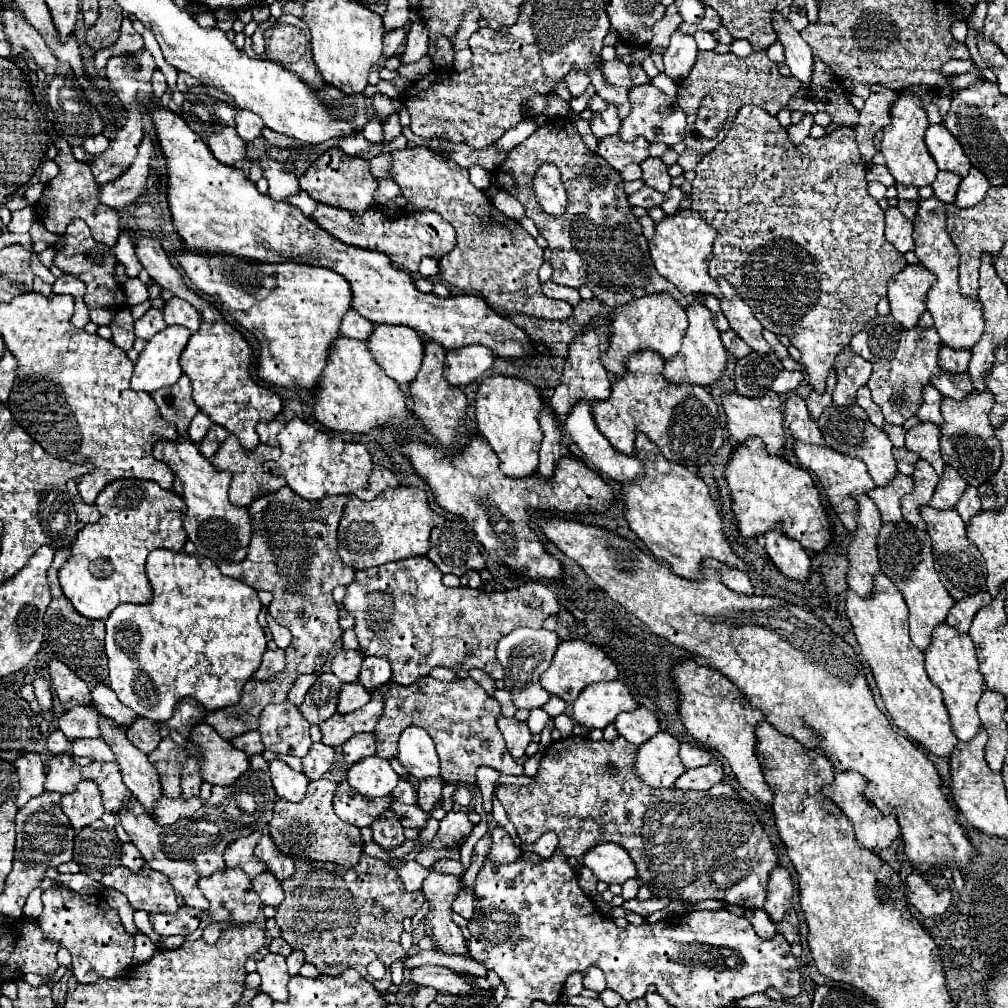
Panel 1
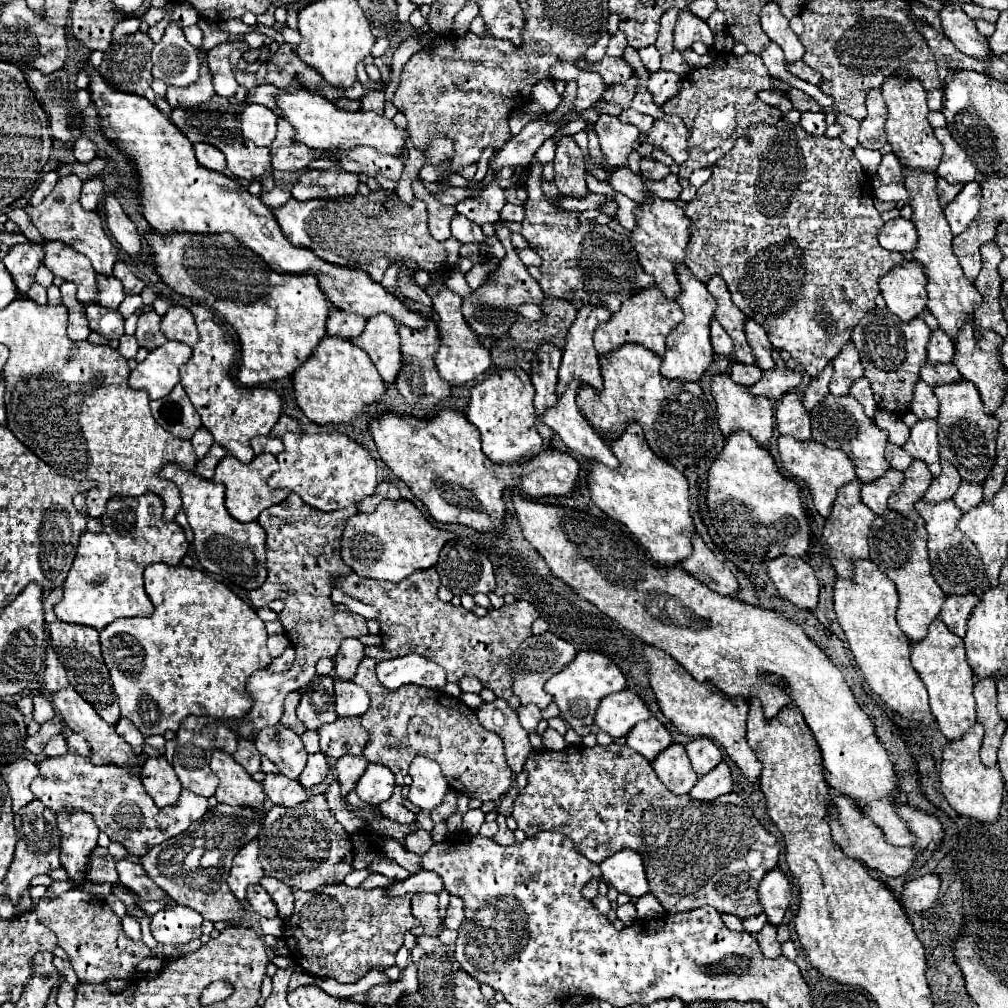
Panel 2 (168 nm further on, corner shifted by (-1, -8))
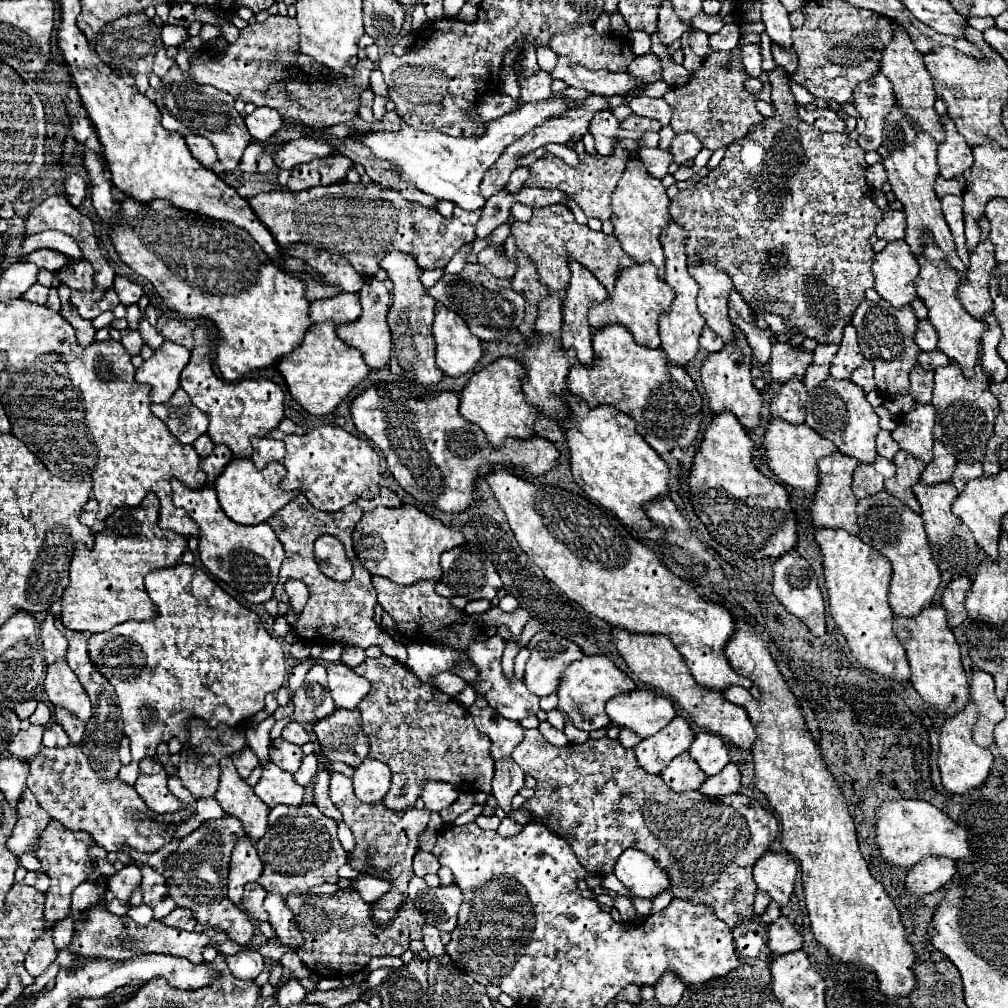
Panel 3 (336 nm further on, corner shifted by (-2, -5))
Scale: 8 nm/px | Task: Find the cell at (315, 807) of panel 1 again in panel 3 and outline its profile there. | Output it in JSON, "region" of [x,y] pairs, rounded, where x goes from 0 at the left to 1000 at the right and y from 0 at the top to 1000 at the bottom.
{"region":[[[312,798],[298,800],[274,800],[266,810],[266,823],[254,835],[256,849],[262,857],[262,865],[256,877],[270,887],[302,887],[308,879],[313,877],[333,877],[335,861],[343,857],[345,845],[339,841],[333,815],[323,812]]]}

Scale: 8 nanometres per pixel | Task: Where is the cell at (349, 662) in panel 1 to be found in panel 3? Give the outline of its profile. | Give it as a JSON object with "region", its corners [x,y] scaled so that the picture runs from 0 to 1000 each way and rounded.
{"region":[[[341,643],[341,647],[339,647],[339,657],[341,657],[343,661],[347,661],[347,663],[359,659],[361,655],[363,655],[361,643]]]}

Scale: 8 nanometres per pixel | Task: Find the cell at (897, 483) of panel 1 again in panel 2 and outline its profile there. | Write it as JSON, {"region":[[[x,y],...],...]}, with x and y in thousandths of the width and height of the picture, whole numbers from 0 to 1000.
{"region":[[[882,465],[876,473],[872,473],[870,477],[866,479],[858,479],[854,483],[854,495],[856,499],[868,507],[868,511],[878,511],[880,507],[880,497],[886,489],[892,487],[894,479],[896,479],[896,469],[894,467],[888,467],[888,465]]]}

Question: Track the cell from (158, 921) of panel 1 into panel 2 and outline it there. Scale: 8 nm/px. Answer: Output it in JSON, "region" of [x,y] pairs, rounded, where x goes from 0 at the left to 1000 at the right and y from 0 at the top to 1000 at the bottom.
{"region":[[[172,896],[150,910],[150,926],[160,938],[180,938],[199,930],[201,910],[189,900]]]}

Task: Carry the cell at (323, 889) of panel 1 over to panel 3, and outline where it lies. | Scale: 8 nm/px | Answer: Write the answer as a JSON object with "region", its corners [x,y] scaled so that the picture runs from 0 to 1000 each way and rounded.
{"region":[[[347,881],[335,883],[333,887],[317,887],[317,889],[286,889],[286,901],[294,909],[296,921],[302,929],[302,938],[296,940],[298,952],[304,960],[319,970],[339,970],[355,966],[363,960],[367,950],[371,948],[399,948],[405,942],[409,933],[419,933],[421,909],[413,903],[413,899],[405,893],[385,923],[377,923],[369,917],[367,899]]]}

